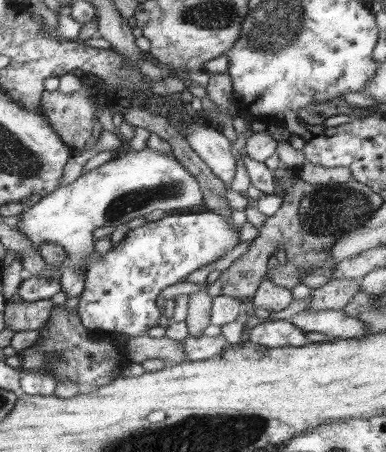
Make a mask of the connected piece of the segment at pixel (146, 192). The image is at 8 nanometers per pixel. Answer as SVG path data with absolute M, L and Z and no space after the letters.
M146 147L141 151L121 151L117 159L112 159L104 165L99 165L71 184L61 186L59 189L43 196L33 206L23 211L22 219L19 221L20 232L26 234L32 243L32 248L39 251L43 242L53 242L61 245L68 255L68 265L61 271L60 285L67 291L66 296L71 299L77 297L85 289L85 260L91 259L94 251L92 232L97 228L116 227L127 224L135 218L144 217L152 211L161 210L166 213L187 214L204 209L204 196L201 193L200 184L192 173L176 159L175 155L168 153L156 153L153 149Z

